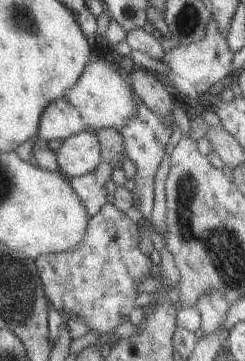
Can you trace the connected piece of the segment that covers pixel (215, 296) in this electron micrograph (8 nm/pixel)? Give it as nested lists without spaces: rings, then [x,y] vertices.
[[[210,290],[204,292],[192,305],[200,315],[199,327],[204,334],[223,326],[223,321],[229,303],[222,292]]]

